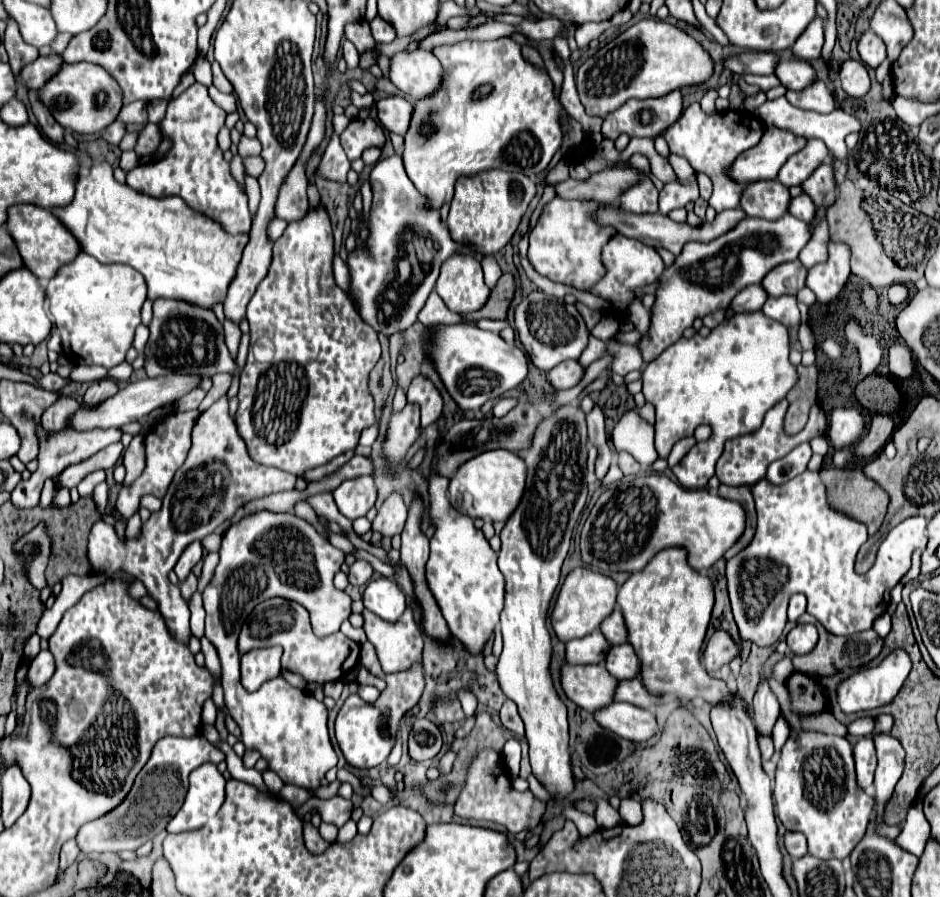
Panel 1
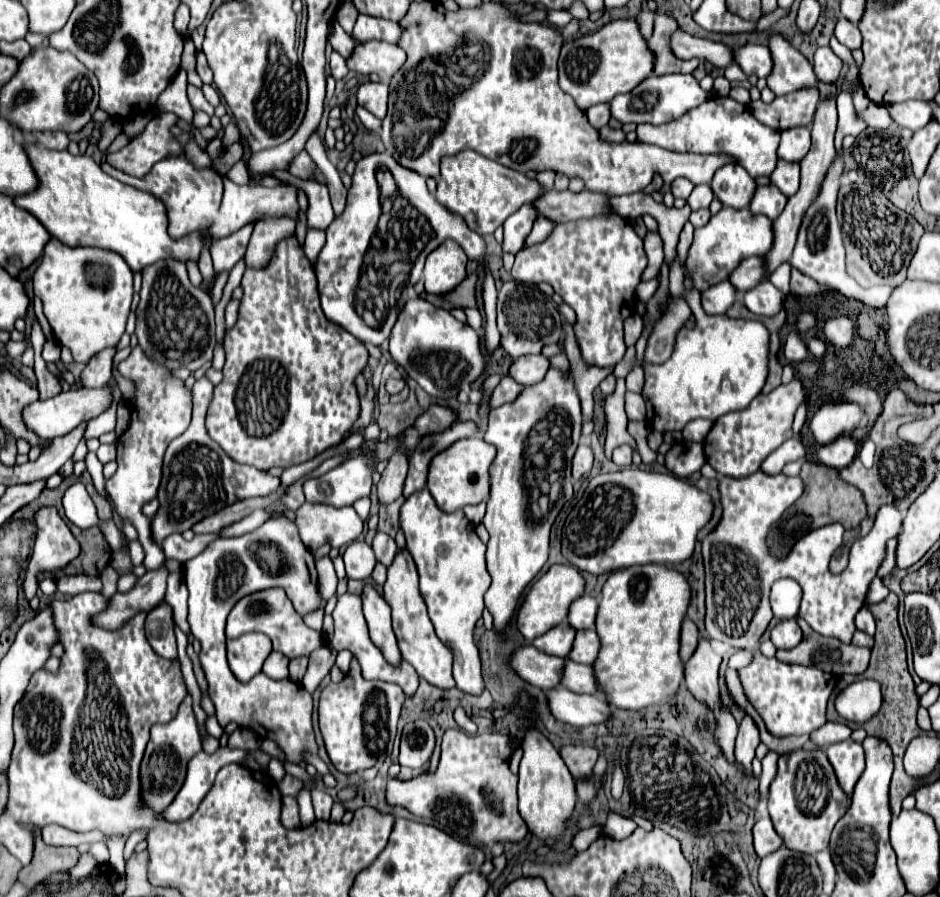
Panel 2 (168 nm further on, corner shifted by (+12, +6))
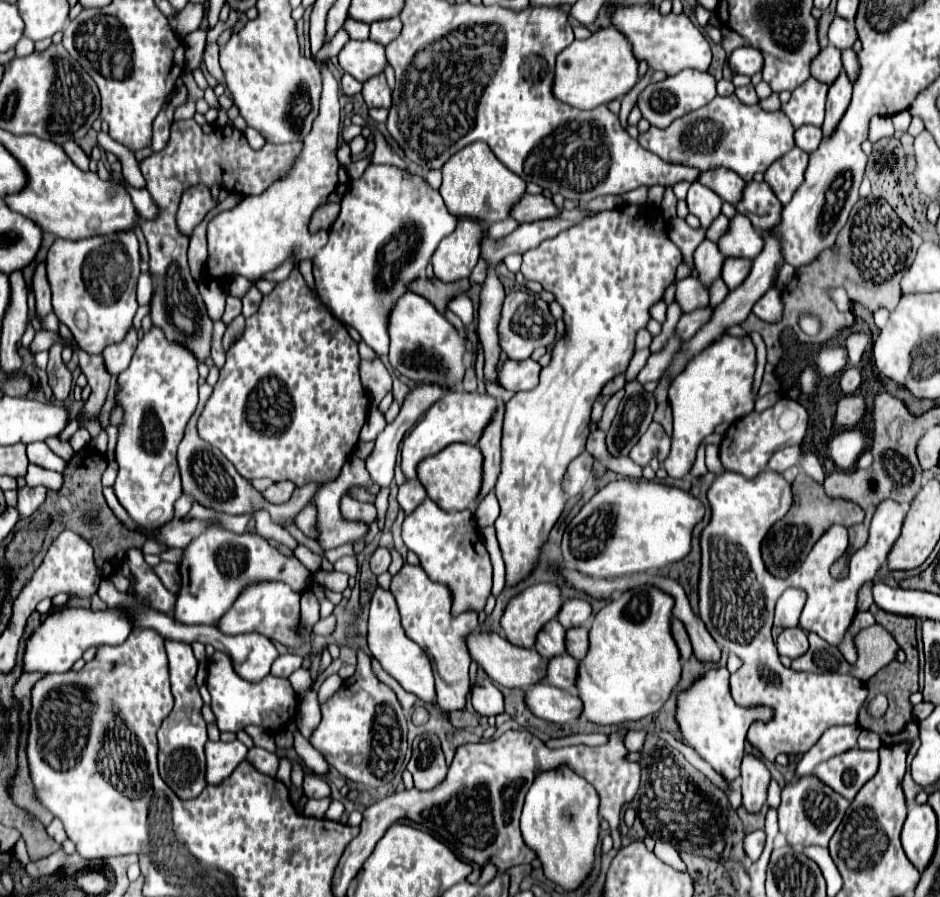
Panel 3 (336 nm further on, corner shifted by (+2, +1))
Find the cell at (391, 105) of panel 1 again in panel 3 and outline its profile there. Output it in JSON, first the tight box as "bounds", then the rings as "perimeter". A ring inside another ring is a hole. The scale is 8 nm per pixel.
{"bounds":[361,72,391,108],"perimeter":[[[383,72],[369,78],[363,84],[361,94],[363,94],[363,100],[369,108],[389,108],[391,106],[391,88],[387,86]]]}

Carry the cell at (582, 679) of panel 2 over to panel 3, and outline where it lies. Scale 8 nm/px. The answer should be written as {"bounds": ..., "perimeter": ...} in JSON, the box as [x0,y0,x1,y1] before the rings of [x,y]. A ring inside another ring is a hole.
{"bounds":[545,654,577,694],"perimeter":[[[559,654],[557,658],[555,656],[549,658],[547,674],[545,674],[547,684],[575,694],[575,686],[573,686],[575,680],[577,680],[577,660],[575,658],[569,658],[569,654]]]}

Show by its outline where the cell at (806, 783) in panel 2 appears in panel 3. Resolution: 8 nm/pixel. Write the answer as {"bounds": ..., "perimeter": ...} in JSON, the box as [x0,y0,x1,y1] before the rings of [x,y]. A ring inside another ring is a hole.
{"bounds":[779,774,849,846],"perimeter":[[[811,774],[799,778],[797,782],[789,782],[783,788],[781,806],[779,806],[779,830],[787,836],[787,842],[791,846],[811,846],[811,844],[827,846],[839,822],[843,820],[847,808],[849,808],[849,800],[829,790],[829,786],[825,786],[823,782],[817,782],[817,778],[813,778]]]}

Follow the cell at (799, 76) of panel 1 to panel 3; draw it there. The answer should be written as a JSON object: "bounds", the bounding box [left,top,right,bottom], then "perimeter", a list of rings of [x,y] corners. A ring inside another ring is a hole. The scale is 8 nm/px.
{"bounds":[729,46,763,76],"perimeter":[[[743,46],[733,50],[733,54],[729,56],[729,66],[731,70],[737,74],[745,74],[745,76],[753,76],[755,72],[761,72],[763,66],[763,58],[761,52],[753,46]]]}

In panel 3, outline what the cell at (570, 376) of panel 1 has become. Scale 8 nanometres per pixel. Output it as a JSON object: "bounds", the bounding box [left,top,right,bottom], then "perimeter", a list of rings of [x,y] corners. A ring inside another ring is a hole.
{"bounds":[497,358,541,392],"perimeter":[[[527,358],[527,360],[505,360],[497,370],[497,382],[505,390],[521,392],[531,390],[537,384],[537,374],[541,366]]]}

